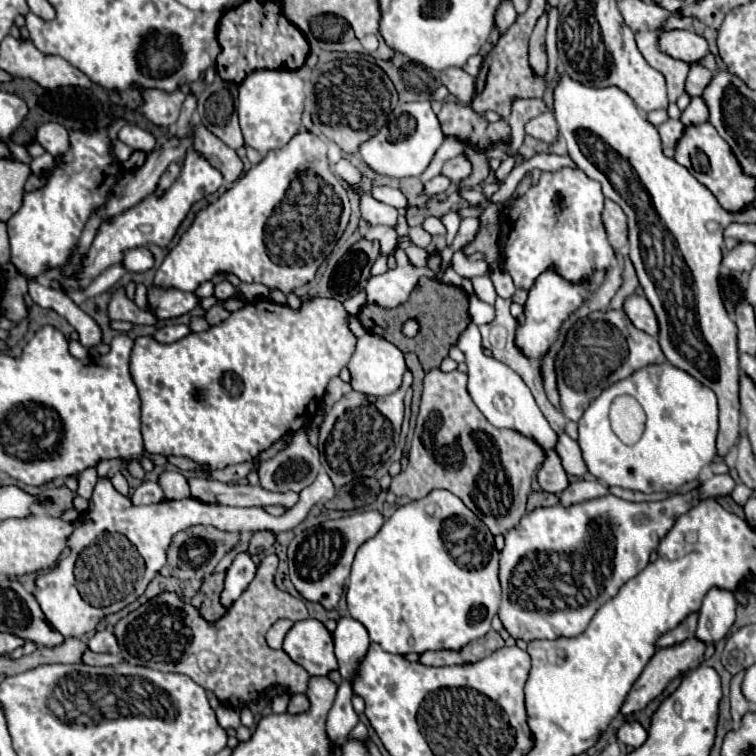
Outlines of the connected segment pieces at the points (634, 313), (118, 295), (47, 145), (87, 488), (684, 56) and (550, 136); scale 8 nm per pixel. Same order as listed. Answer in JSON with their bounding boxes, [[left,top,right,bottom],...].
[[623,295,659,337],[107,287,157,326],[37,123,69,157],[77,467,98,500],[659,29,707,63],[525,113,559,145]]

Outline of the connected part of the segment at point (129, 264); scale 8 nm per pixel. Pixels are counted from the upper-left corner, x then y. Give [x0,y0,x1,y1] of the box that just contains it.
[123,247,153,271]

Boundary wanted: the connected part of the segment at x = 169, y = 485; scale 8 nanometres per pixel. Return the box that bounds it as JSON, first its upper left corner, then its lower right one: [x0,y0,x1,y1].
[159,471,189,499]

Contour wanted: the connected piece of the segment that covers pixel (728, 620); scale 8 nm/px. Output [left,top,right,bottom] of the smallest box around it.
[697,589,735,643]

